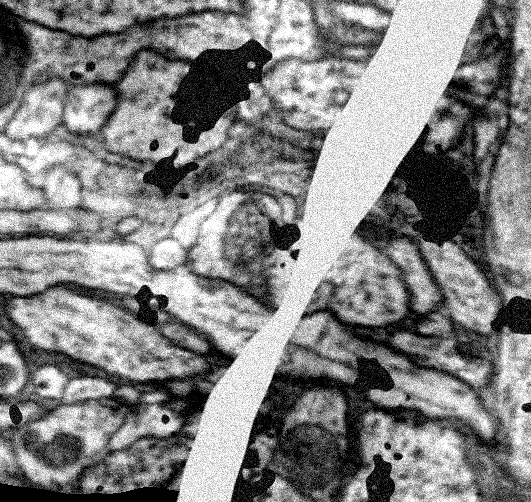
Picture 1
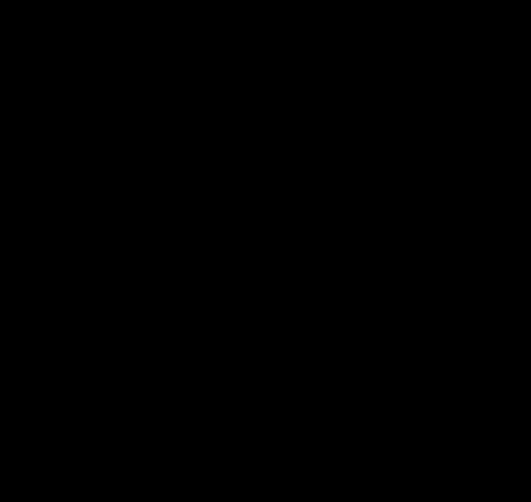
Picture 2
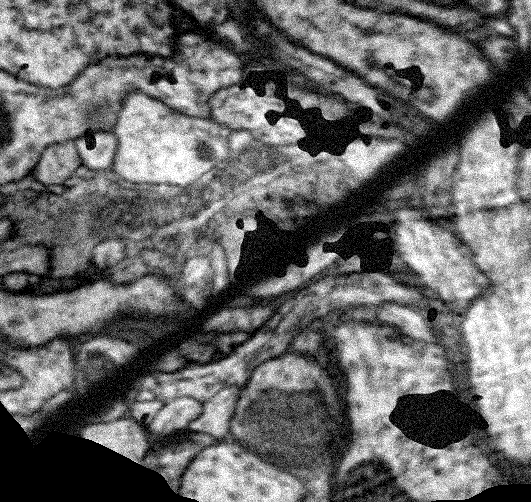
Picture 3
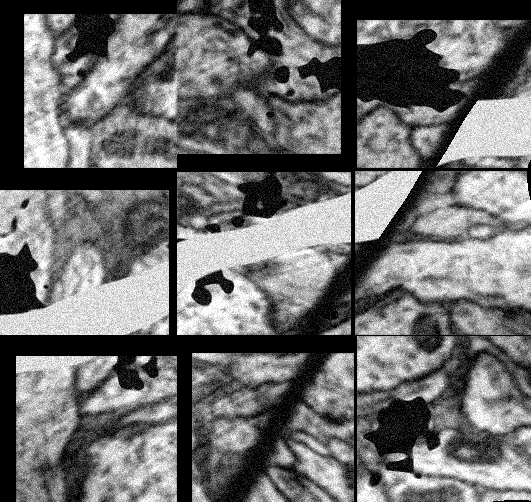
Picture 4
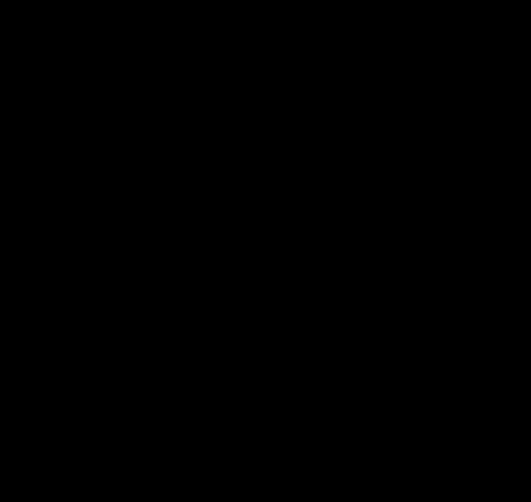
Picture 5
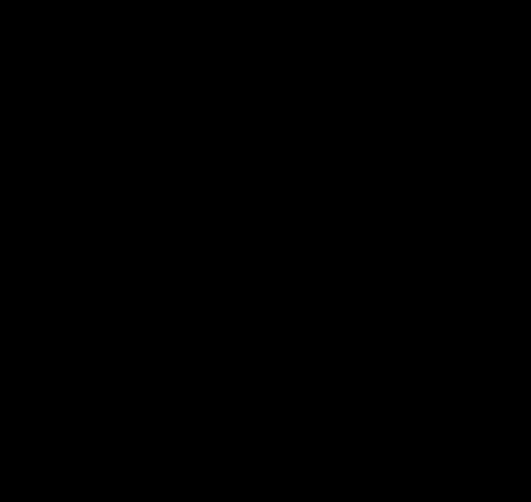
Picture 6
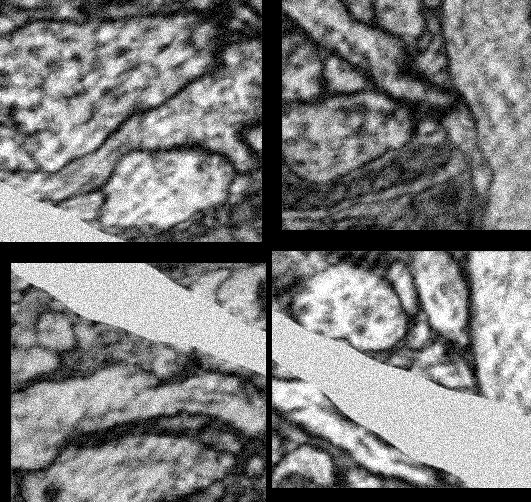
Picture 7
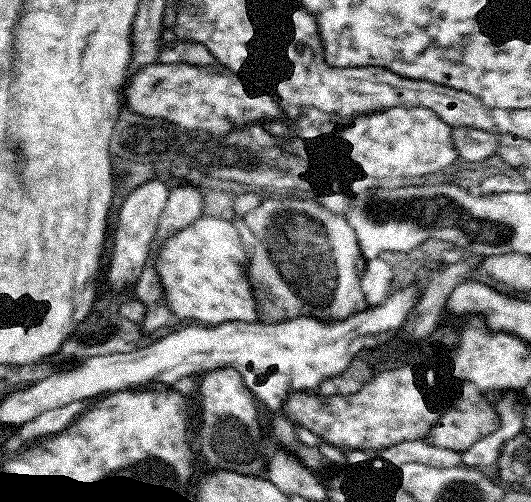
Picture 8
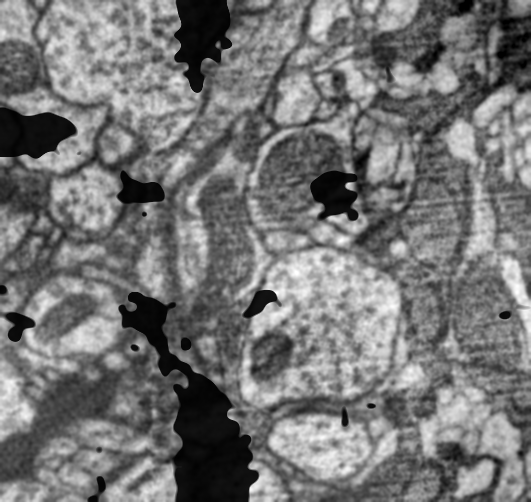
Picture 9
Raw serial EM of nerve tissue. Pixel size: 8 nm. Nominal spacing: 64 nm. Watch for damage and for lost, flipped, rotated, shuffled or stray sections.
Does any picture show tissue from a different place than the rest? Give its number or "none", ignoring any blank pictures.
9

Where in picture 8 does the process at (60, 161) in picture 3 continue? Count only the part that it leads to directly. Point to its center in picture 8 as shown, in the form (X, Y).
(517, 152)

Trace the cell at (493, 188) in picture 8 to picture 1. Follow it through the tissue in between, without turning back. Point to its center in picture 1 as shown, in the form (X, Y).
(63, 191)

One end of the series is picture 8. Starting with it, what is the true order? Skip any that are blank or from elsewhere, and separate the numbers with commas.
8, 1, 7, 4, 3

